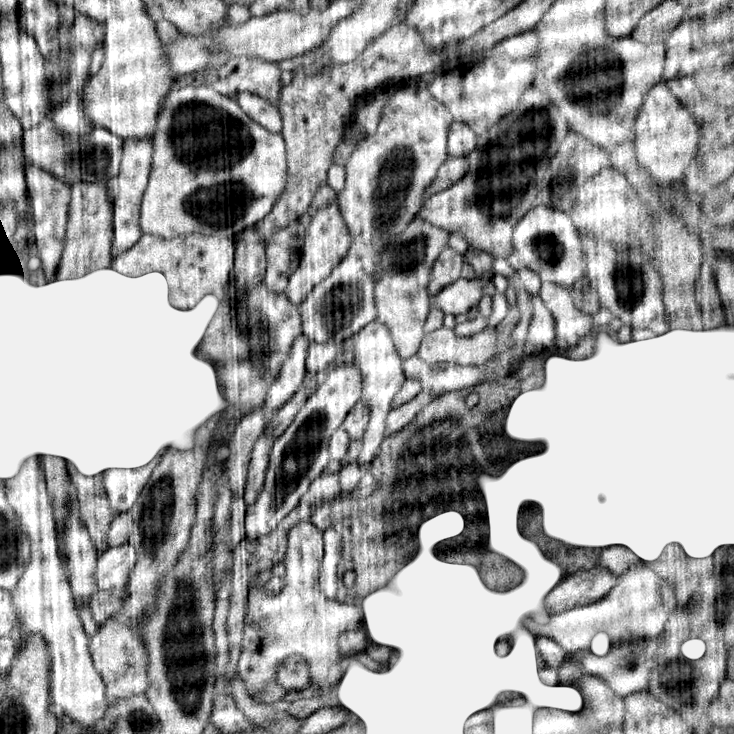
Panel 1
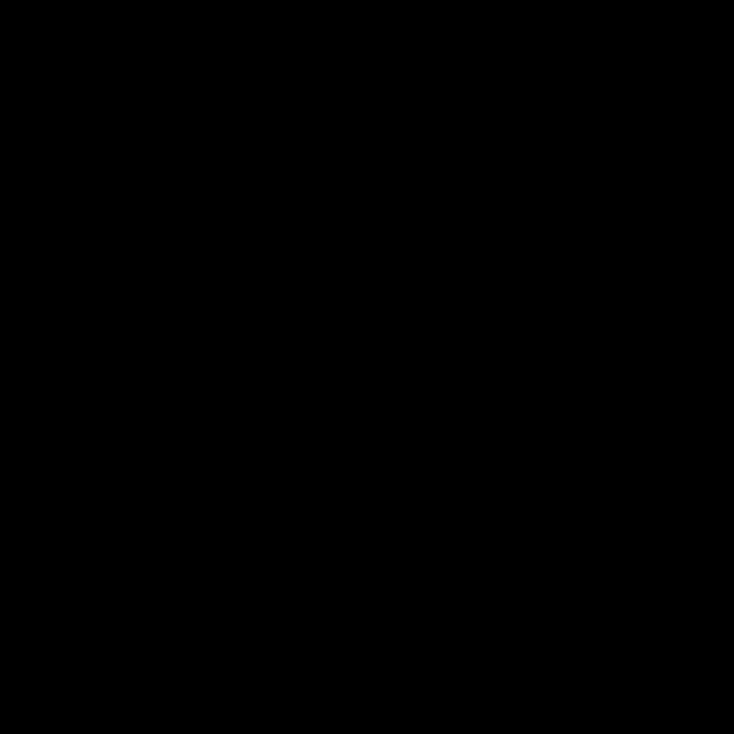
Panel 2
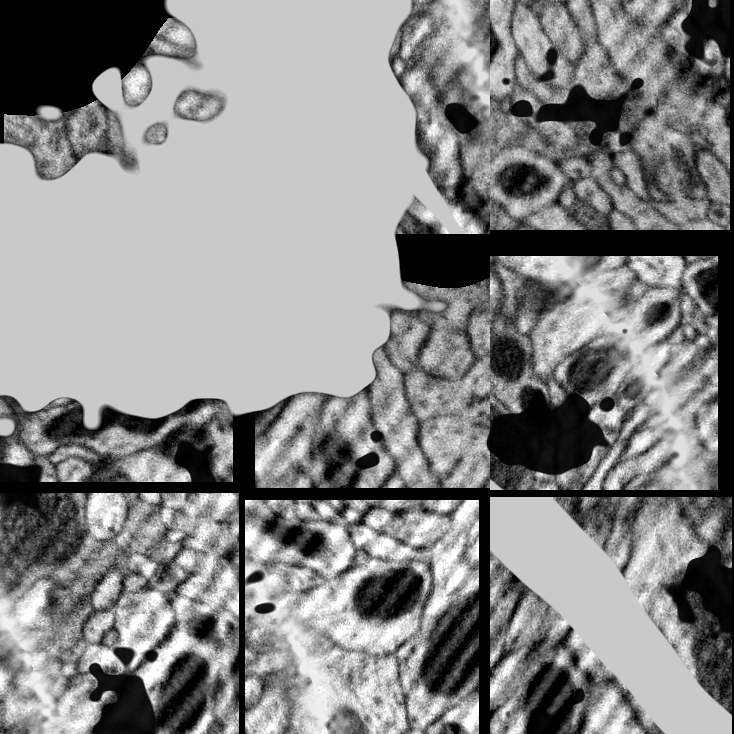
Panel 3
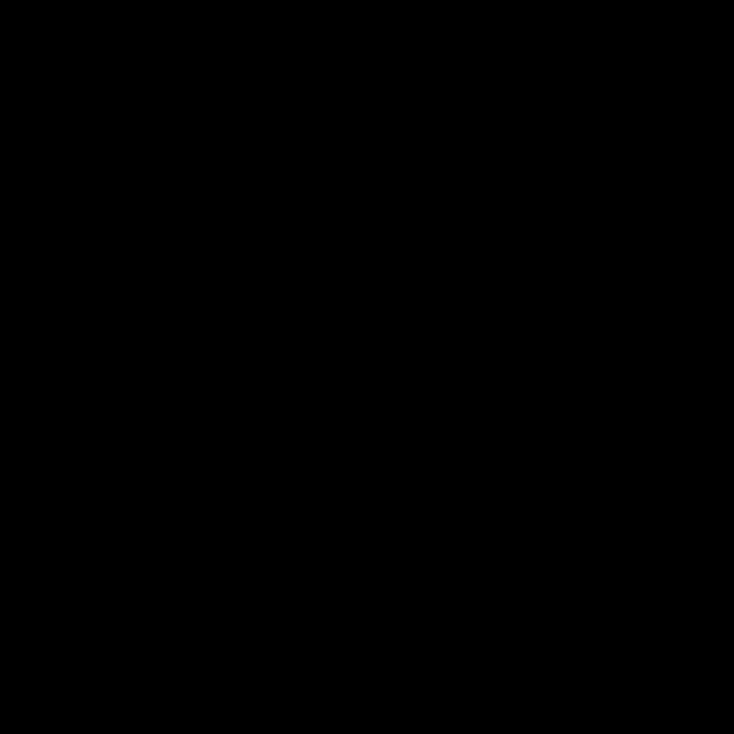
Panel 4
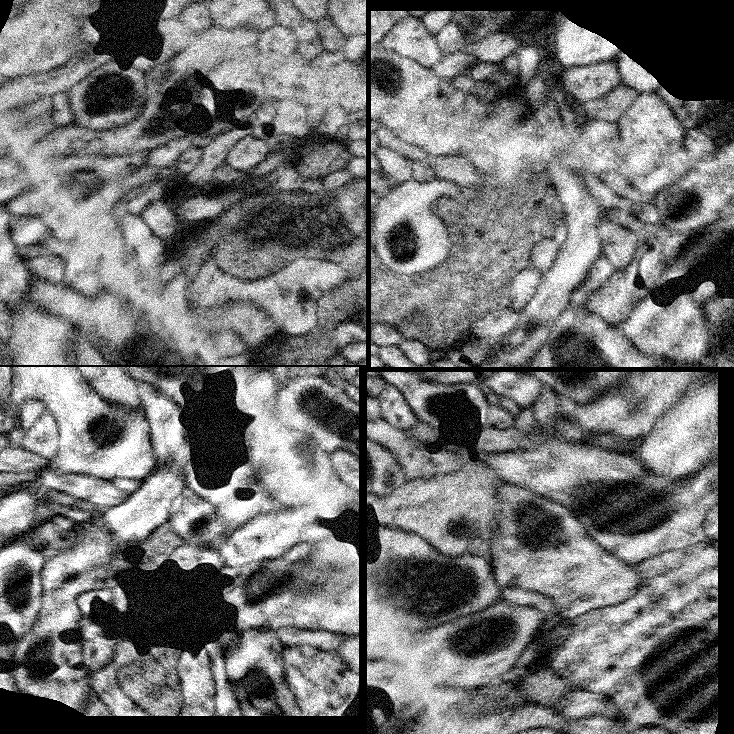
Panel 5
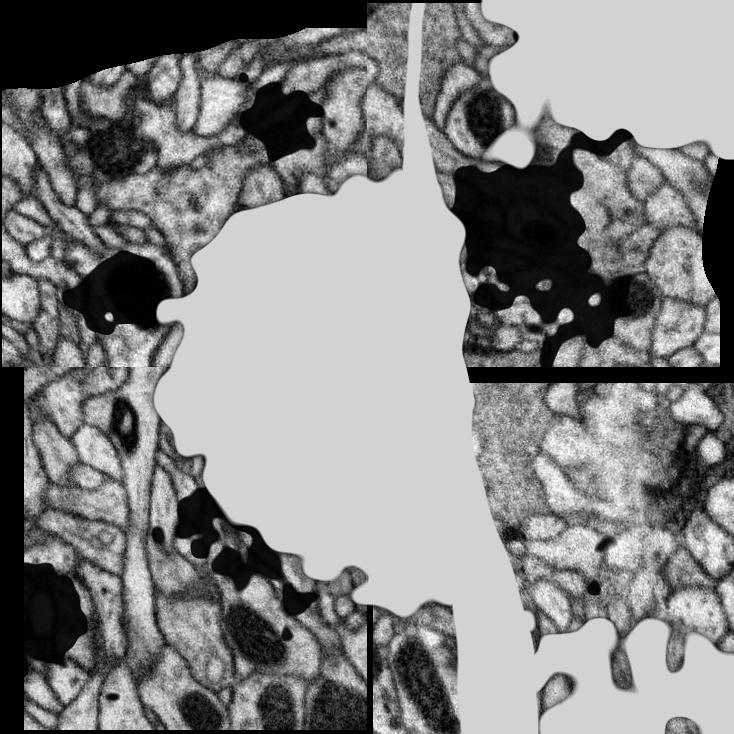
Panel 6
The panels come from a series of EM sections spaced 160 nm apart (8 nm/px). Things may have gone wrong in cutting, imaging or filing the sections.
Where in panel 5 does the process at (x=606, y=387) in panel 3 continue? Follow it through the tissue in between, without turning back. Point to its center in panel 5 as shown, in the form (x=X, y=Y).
(x=336, y=420)

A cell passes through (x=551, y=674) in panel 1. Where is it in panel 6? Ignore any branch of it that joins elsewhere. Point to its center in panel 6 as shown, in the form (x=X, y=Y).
(x=480, y=123)

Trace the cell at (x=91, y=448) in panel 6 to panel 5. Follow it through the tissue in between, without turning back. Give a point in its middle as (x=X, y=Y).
(x=273, y=534)

